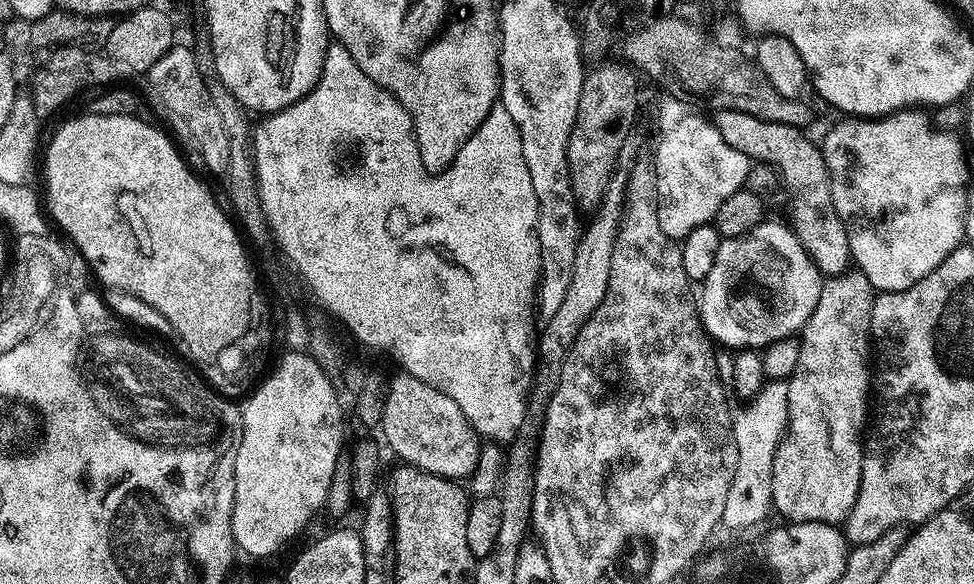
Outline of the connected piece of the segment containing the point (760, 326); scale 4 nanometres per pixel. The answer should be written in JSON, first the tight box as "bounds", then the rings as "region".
{"bounds":[698,218,822,350],"region":[[[772,218],[765,219],[764,223],[754,226],[754,230],[750,230],[741,236],[735,236],[729,240],[721,239],[718,246],[718,258],[714,258],[714,266],[710,266],[710,274],[706,274],[706,278],[702,282],[701,290],[698,292],[698,307],[700,310],[700,321],[704,324],[704,330],[709,337],[717,345],[725,344],[731,350],[753,349],[762,350],[768,344],[778,342],[787,336],[796,336],[804,323],[810,318],[810,314],[814,314],[814,306],[818,306],[818,294],[822,287],[822,273],[816,269],[816,263],[806,254],[806,250],[802,246],[802,242],[798,242],[798,238],[793,234],[791,227],[787,223],[779,224]]]}

